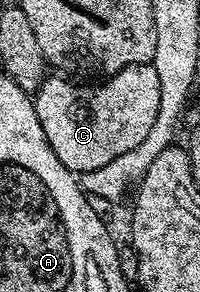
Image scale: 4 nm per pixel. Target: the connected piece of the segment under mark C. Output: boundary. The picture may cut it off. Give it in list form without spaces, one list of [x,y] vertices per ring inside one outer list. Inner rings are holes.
[[[152,62],[121,69],[115,75],[96,82],[99,83],[96,87],[78,87],[75,83],[51,78],[44,78],[38,91],[34,92],[33,102],[37,109],[37,121],[41,121],[41,129],[45,129],[45,137],[53,153],[57,153],[57,161],[61,161],[61,165],[65,165],[70,171],[82,173],[100,169],[113,158],[136,149],[137,145],[145,141],[149,129],[153,128],[160,104],[161,88],[157,69]]]

